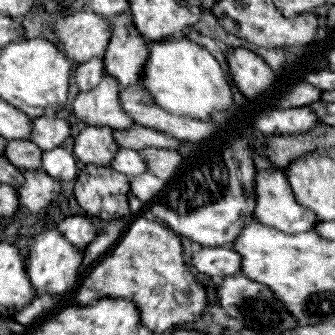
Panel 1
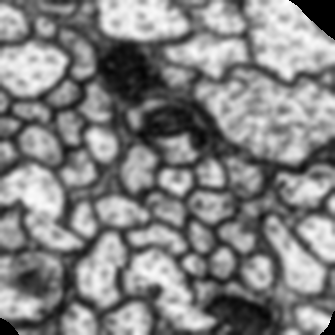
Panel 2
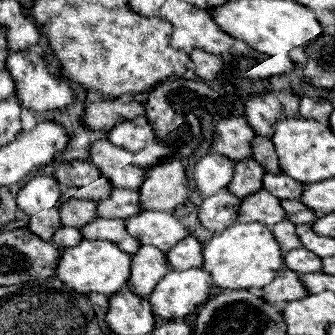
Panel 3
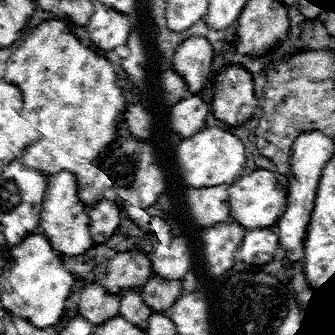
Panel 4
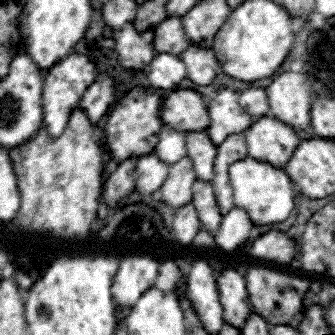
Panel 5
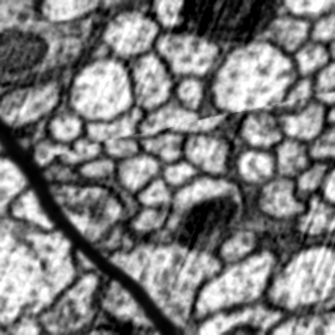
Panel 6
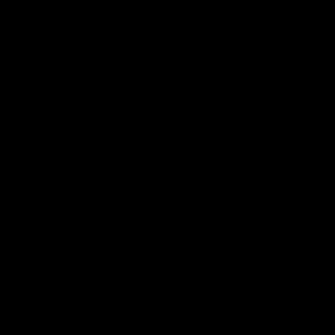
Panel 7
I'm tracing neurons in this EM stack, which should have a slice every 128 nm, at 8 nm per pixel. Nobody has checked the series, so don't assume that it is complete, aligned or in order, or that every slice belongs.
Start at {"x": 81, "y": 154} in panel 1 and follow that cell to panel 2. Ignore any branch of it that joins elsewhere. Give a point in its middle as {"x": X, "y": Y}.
{"x": 138, "y": 167}

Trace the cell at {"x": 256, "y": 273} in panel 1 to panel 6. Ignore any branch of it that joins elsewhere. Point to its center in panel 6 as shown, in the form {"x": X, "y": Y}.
{"x": 22, "y": 272}

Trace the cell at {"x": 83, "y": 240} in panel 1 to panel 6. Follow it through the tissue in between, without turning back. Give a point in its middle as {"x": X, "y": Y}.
{"x": 242, "y": 243}

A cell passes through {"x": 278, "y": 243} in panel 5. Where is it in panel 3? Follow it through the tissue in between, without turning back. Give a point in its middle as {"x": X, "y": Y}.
{"x": 7, "y": 257}

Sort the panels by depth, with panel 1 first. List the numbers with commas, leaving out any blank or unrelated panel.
1, 5, 4, 6, 3, 2

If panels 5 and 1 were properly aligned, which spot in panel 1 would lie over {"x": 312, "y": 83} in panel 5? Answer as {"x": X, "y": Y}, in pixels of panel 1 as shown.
{"x": 89, "y": 16}

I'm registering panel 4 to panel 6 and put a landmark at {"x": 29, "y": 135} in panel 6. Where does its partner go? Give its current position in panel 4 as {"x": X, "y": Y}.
{"x": 201, "y": 69}

